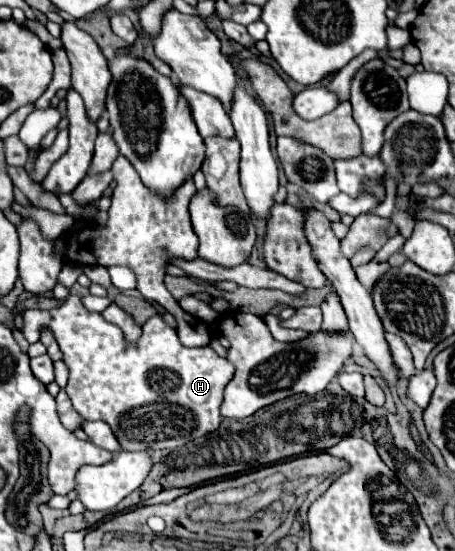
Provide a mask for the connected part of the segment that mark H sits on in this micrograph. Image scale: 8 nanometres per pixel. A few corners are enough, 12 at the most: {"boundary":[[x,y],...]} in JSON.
{"boundary":[[69,295],[25,311],[75,411],[125,451],[221,425],[233,363],[153,315],[135,347]]}

